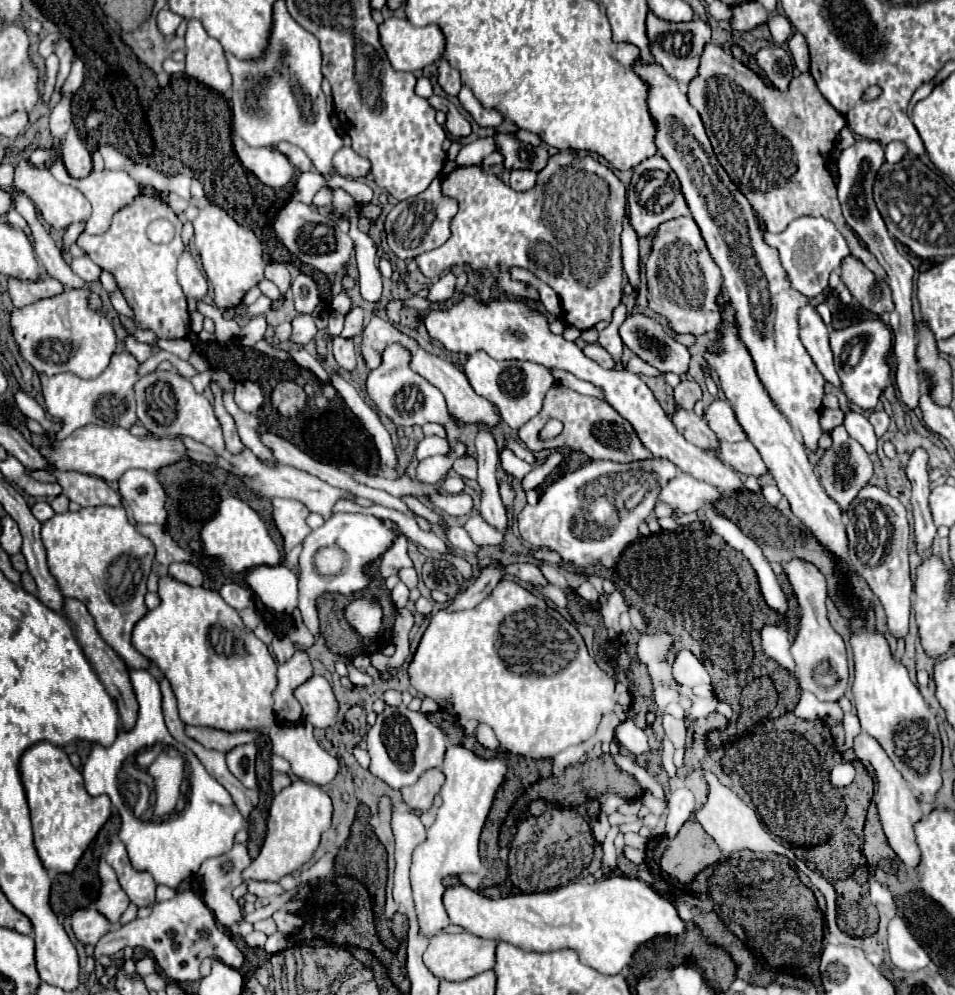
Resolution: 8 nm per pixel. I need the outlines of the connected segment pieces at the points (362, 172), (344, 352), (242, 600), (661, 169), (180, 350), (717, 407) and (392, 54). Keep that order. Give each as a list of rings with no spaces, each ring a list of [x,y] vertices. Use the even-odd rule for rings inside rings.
[[[342,147],[334,155],[334,167],[340,175],[360,179],[370,173],[370,161],[366,157],[360,157],[358,153],[352,151],[352,147]]]
[[[334,337],[334,341],[332,341],[332,353],[334,353],[336,363],[342,369],[348,369],[348,371],[354,371],[356,369],[356,351],[354,351],[352,339]]]
[[[226,583],[220,589],[220,595],[234,609],[244,609],[244,607],[250,607],[252,605],[252,591],[248,587],[240,587],[240,585]]]
[[[660,153],[648,157],[636,167],[630,187],[628,187],[628,215],[630,215],[630,223],[638,237],[652,235],[664,221],[690,215],[688,205],[680,191],[680,181],[676,173],[670,169],[668,161]]]
[[[158,339],[158,345],[164,351],[168,351],[168,353],[180,357],[180,359],[188,359],[188,355],[192,353],[192,345],[186,339],[182,339],[182,341],[162,341],[162,339]]]
[[[716,399],[710,407],[706,407],[706,421],[714,433],[722,441],[744,441],[746,433],[740,427],[734,409],[726,399]]]
[[[388,17],[378,25],[378,33],[380,33],[380,43],[382,43],[382,47],[384,47],[386,55],[388,55],[388,61],[396,71],[424,69],[426,65],[440,59],[442,53],[444,53],[444,35],[436,25],[416,27],[408,19]]]

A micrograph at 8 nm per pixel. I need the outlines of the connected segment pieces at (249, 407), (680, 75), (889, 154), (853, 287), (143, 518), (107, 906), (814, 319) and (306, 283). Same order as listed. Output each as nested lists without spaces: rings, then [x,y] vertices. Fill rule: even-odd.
[[[246,381],[246,385],[238,383],[236,385],[236,397],[234,399],[236,399],[238,407],[244,409],[244,411],[248,411],[248,413],[256,413],[260,409],[262,401],[264,401],[260,387],[254,385],[252,381]]]
[[[648,13],[646,27],[648,27],[648,37],[656,61],[666,69],[670,77],[674,77],[680,85],[688,87],[688,83],[698,75],[698,65],[700,65],[704,45],[710,41],[710,27],[700,19],[688,23],[670,23],[654,17],[654,13]]]
[[[890,143],[886,145],[886,161],[888,163],[898,163],[906,155],[906,147],[902,143]]]
[[[848,255],[842,261],[842,281],[854,299],[868,311],[884,315],[894,309],[890,287],[884,283],[884,279],[876,279],[876,275],[860,259]]]
[[[130,469],[118,481],[120,495],[138,523],[166,523],[166,493],[156,475],[144,469]]]
[[[104,859],[100,861],[98,875],[100,875],[100,881],[102,881],[102,889],[100,889],[100,897],[96,901],[96,909],[106,919],[110,919],[112,923],[118,923],[120,915],[130,905],[130,899],[126,897],[126,893],[122,893],[122,887],[118,885],[118,879],[114,877],[114,871],[110,869],[110,865],[106,865]]]
[[[804,305],[798,311],[798,325],[800,325],[800,339],[806,345],[818,371],[824,375],[828,383],[838,387],[838,373],[834,369],[832,351],[828,345],[828,329],[822,317],[812,305]]]
[[[301,273],[295,279],[292,279],[291,290],[294,291],[294,307],[298,313],[310,315],[314,307],[318,305],[318,289],[312,278]]]

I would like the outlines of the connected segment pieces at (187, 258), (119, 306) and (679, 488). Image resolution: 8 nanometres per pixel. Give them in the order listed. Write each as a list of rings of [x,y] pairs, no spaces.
[[[186,225],[184,235],[182,235],[184,251],[182,251],[180,259],[178,259],[178,271],[176,273],[178,273],[178,281],[180,281],[180,287],[182,287],[186,297],[204,299],[206,293],[208,293],[208,281],[206,281],[204,273],[198,269],[198,263],[190,253],[190,247],[188,247],[190,237],[192,237],[192,233],[190,233],[190,229]]]
[[[116,291],[116,293],[112,293],[110,295],[110,303],[112,303],[112,307],[120,313],[120,315],[124,315],[124,317],[134,317],[132,313],[130,313],[130,307],[128,307],[128,303],[126,303],[126,299],[120,295],[120,291]]]
[[[678,475],[666,485],[666,489],[660,493],[660,501],[680,509],[682,513],[692,513],[702,509],[708,503],[718,503],[722,501],[724,493],[704,481],[694,479],[692,475]]]

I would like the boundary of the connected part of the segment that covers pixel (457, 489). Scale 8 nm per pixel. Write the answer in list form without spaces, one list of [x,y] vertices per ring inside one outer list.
[[[446,477],[444,479],[444,483],[440,485],[442,487],[442,491],[446,491],[446,493],[462,493],[464,491],[464,481],[460,479],[460,477]]]

